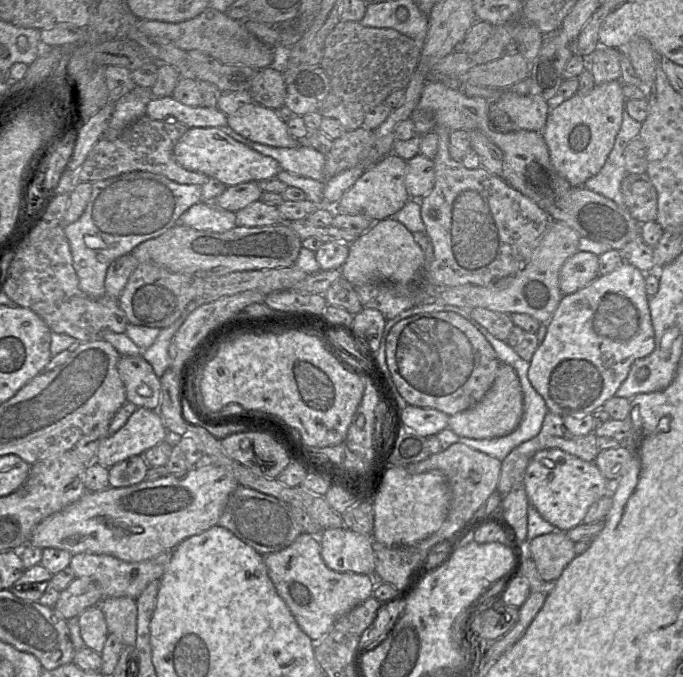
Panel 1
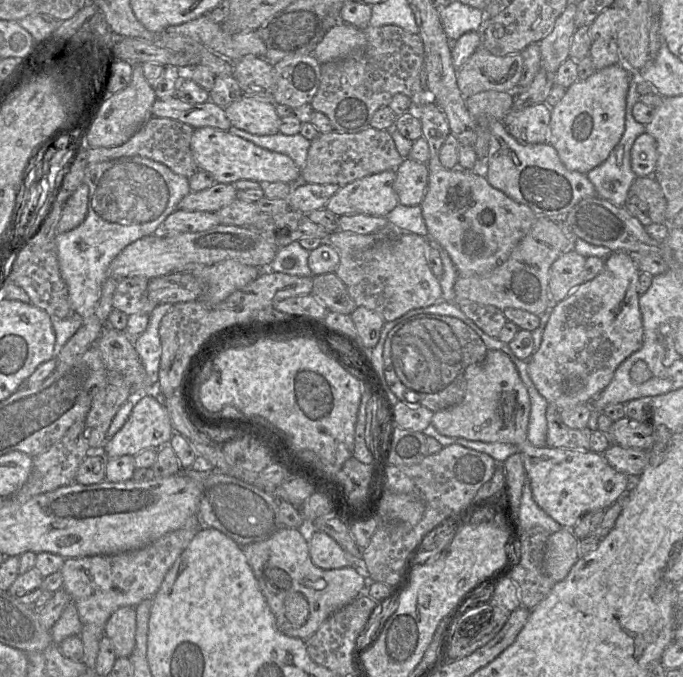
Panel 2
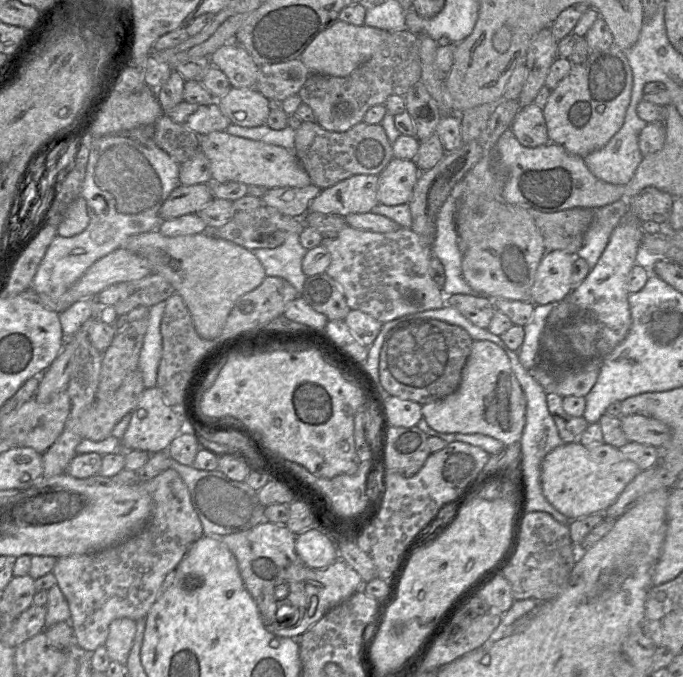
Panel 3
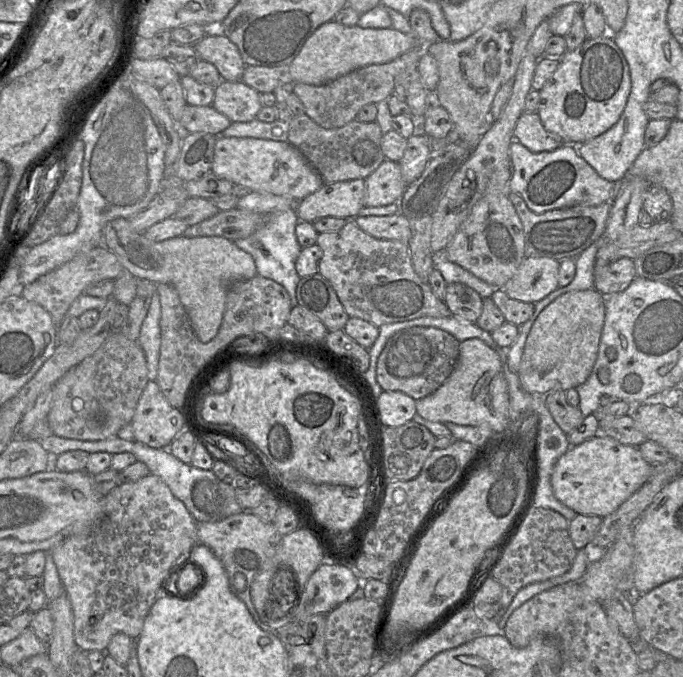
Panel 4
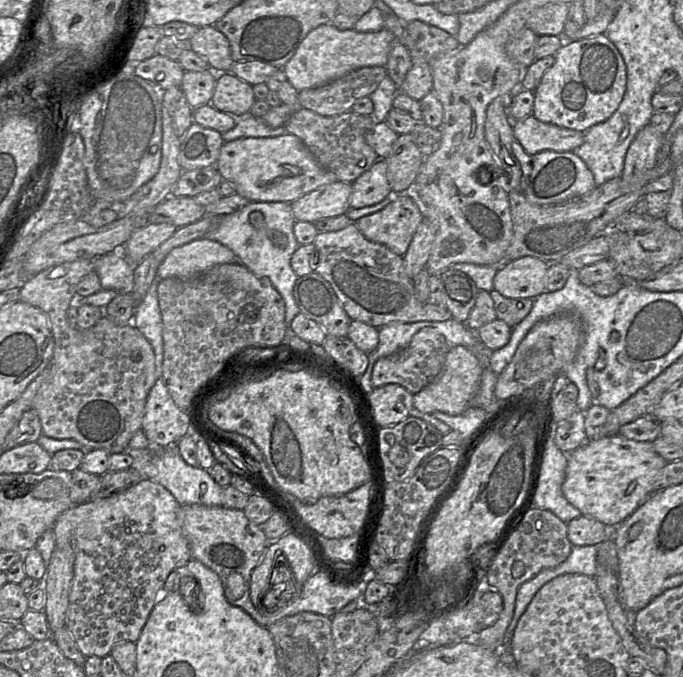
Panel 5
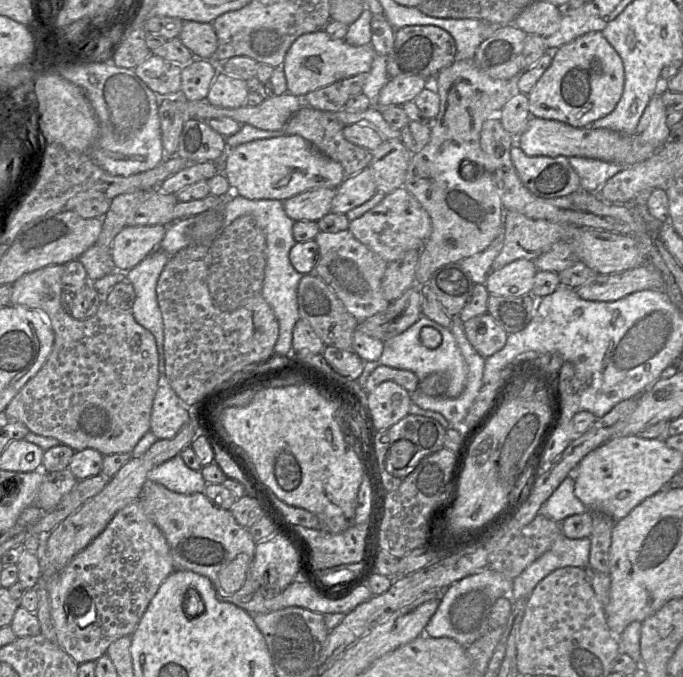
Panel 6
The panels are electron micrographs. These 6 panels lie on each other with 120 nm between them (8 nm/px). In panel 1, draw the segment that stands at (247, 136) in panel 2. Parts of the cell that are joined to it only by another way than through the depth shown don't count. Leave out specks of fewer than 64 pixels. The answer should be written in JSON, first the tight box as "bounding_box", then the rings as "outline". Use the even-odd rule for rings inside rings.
{"bounding_box":[217,126,325,181],"outline":[[[229,126],[217,128],[220,128],[234,140],[248,146],[256,152],[275,159],[279,163],[281,171],[317,181],[325,181],[325,155],[313,149],[305,142],[301,142],[295,148],[276,148],[252,142],[235,132]]]}

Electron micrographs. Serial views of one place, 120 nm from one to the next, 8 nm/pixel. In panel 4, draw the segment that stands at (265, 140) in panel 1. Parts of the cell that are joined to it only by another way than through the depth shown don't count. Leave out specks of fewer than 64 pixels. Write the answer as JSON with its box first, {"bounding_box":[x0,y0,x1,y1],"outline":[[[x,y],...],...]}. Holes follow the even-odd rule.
{"bounding_box":[212,80,263,122],"outline":[[[222,80],[215,87],[212,106],[231,122],[250,122],[263,107],[260,93],[241,80]]]}

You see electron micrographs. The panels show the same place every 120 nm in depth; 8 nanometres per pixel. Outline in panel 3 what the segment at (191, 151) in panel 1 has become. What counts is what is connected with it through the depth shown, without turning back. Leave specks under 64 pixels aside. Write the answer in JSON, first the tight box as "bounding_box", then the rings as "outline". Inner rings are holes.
{"bounding_box":[200,131,312,189],"outline":[[[219,131],[200,136],[200,149],[209,159],[212,181],[215,183],[238,182],[247,186],[263,186],[267,189],[302,188],[312,184],[308,173],[301,166],[296,155],[281,146]]]}

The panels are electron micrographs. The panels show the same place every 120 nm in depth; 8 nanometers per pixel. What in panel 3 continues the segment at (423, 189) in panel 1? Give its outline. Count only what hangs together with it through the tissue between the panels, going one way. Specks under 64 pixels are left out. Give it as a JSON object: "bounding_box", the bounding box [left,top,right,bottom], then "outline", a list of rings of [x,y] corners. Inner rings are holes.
{"bounding_box":[378,158,420,206],"outline":[[[393,158],[378,175],[379,204],[395,206],[408,203],[420,173],[413,160]]]}

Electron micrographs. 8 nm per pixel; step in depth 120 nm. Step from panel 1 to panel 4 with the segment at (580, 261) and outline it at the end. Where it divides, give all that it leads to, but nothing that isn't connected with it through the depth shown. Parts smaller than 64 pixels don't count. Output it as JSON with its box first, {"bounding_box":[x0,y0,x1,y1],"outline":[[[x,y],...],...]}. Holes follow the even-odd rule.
{"bounding_box":[501,257,559,303],"outline":[[[526,257],[501,289],[514,300],[536,303],[559,287],[559,264],[547,257]]]}

